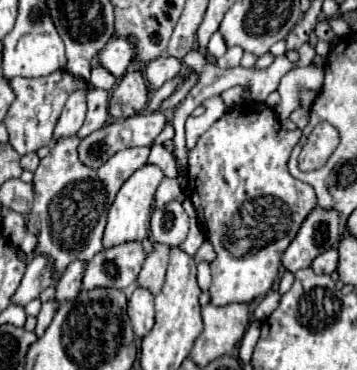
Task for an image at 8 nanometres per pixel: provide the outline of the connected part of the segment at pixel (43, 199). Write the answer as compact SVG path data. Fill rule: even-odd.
M76 136L56 140L50 154L40 160L40 166L34 172L34 204L26 216L28 230L40 242L40 248L36 244L34 252L50 262L54 280L62 276L70 262L90 262L94 254L104 250L102 234L114 196L120 186L146 164L150 152L150 148L128 148L108 158L98 170L92 170L78 160L78 144L80 140Z

